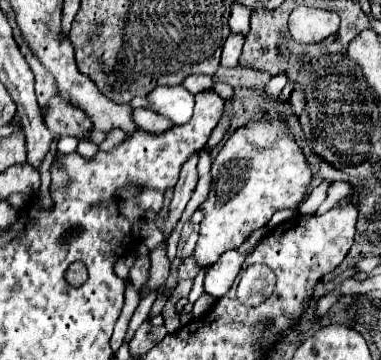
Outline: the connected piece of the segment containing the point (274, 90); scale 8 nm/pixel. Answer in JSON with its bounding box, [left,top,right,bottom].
[263,74,287,100]

